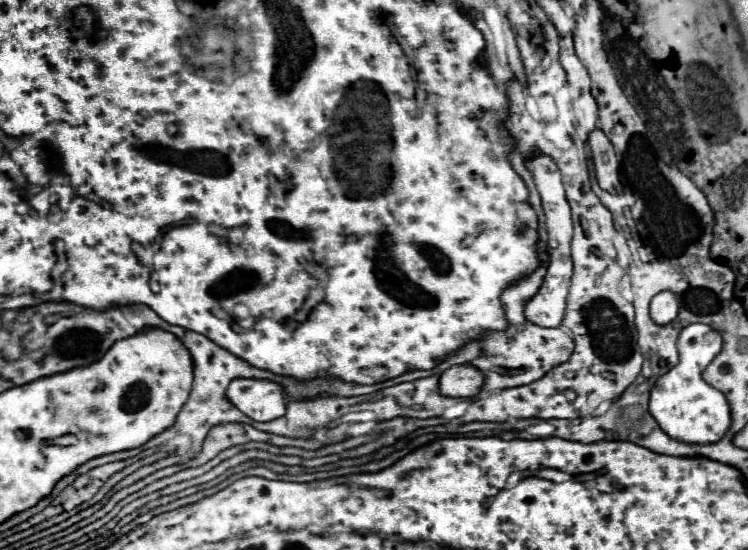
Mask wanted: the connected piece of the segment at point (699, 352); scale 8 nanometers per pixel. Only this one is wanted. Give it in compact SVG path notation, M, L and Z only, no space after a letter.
M694 323L681 330L677 348L679 364L655 382L651 390L649 412L663 428L663 432L667 432L671 438L679 442L691 442L691 444L719 442L731 426L731 410L725 396L713 386L709 386L701 378L701 372L721 352L723 348L721 334L710 325Z

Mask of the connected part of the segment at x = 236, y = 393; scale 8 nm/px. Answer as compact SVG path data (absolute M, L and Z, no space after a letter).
M233 380L225 396L255 422L269 422L285 414L283 388L267 380Z

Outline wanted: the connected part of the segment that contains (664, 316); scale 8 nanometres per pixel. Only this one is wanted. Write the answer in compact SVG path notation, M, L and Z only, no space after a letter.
M669 290L659 292L651 302L651 318L659 326L669 324L669 322L673 322L673 318L677 318L677 308L679 308L679 300L673 292L669 292Z

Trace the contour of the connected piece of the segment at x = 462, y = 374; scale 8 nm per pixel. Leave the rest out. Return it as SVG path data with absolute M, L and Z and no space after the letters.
M453 366L441 374L439 388L445 396L471 398L481 390L481 374L477 374L473 366Z

